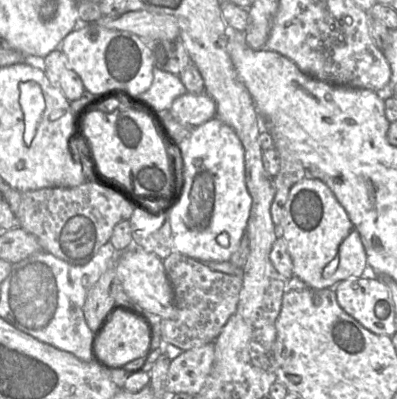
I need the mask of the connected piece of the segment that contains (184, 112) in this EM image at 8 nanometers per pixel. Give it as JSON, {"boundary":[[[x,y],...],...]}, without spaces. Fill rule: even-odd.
{"boundary":[[[187,92],[173,101],[169,112],[180,124],[197,127],[216,116],[216,103],[206,92]]]}

